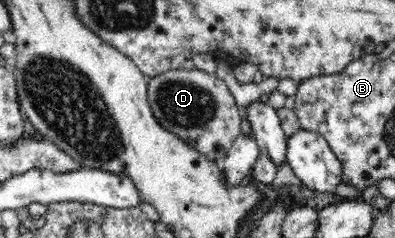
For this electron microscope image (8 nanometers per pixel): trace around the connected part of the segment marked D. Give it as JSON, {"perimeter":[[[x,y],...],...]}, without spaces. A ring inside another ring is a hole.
{"perimeter":[[[176,68],[148,78],[148,103],[155,120],[191,148],[209,160],[225,158],[242,134],[241,114],[225,82],[210,73],[194,68]]]}

